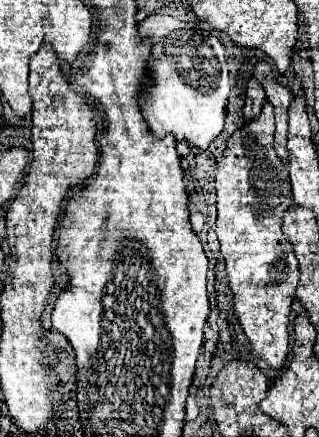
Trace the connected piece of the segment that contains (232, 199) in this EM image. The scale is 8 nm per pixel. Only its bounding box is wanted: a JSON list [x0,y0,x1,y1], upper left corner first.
[216,102,298,368]

